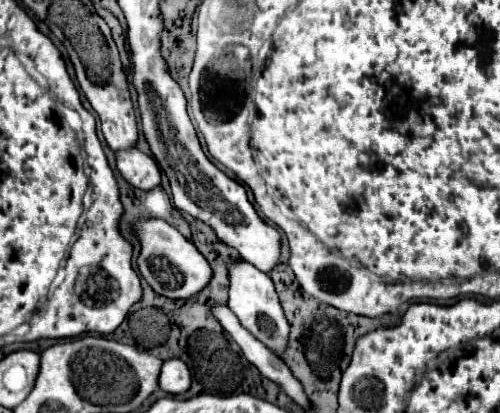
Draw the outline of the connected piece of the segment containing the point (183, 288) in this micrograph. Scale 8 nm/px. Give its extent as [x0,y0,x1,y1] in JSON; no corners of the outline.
[134,218,214,298]

